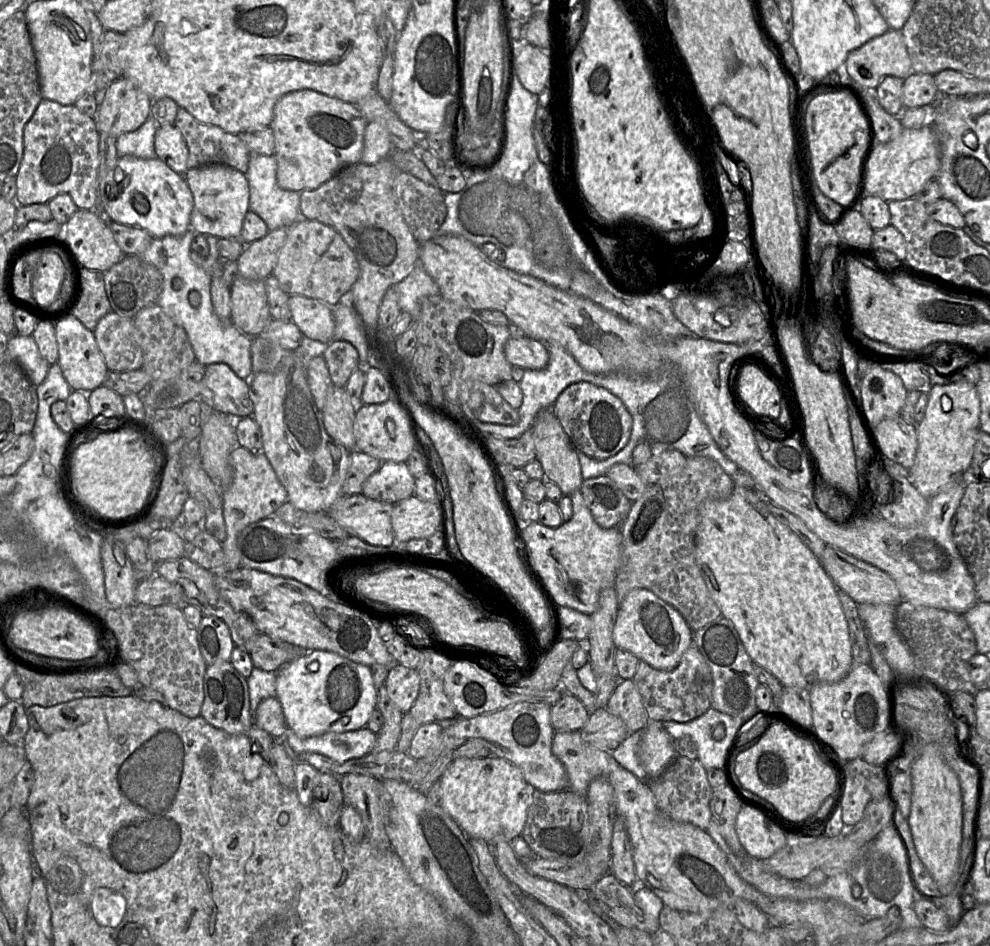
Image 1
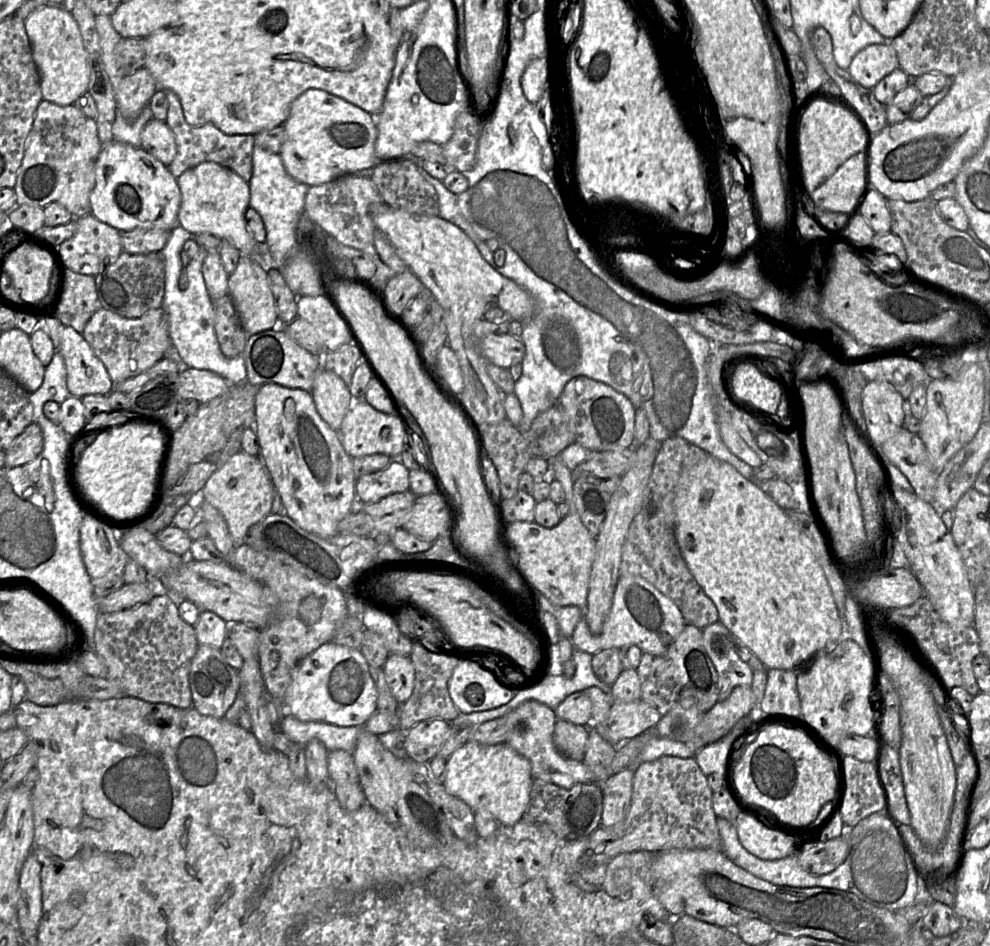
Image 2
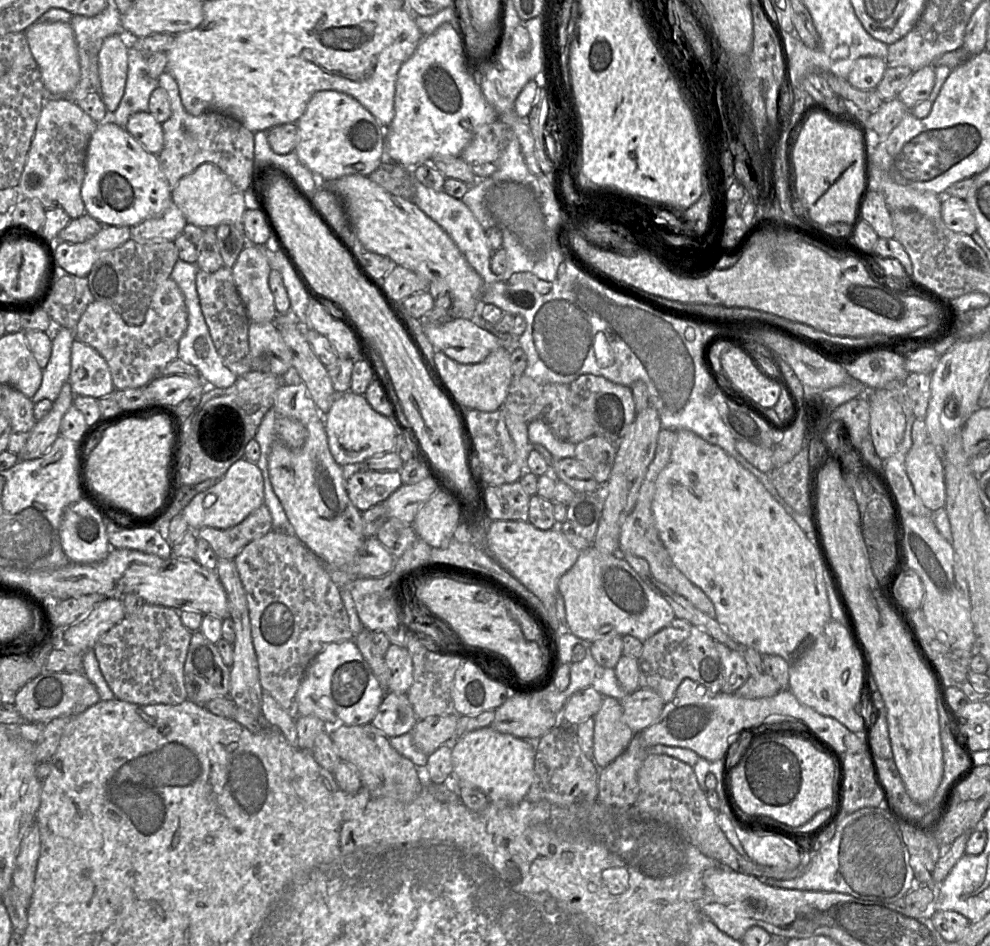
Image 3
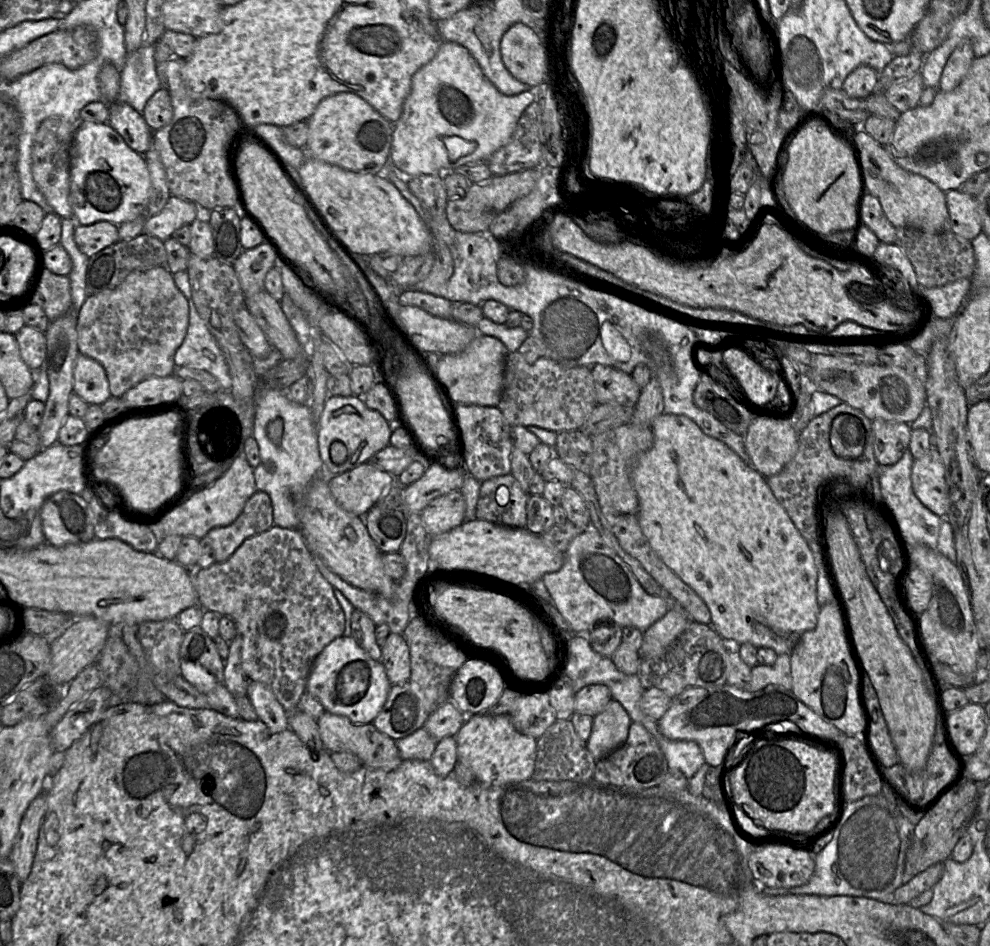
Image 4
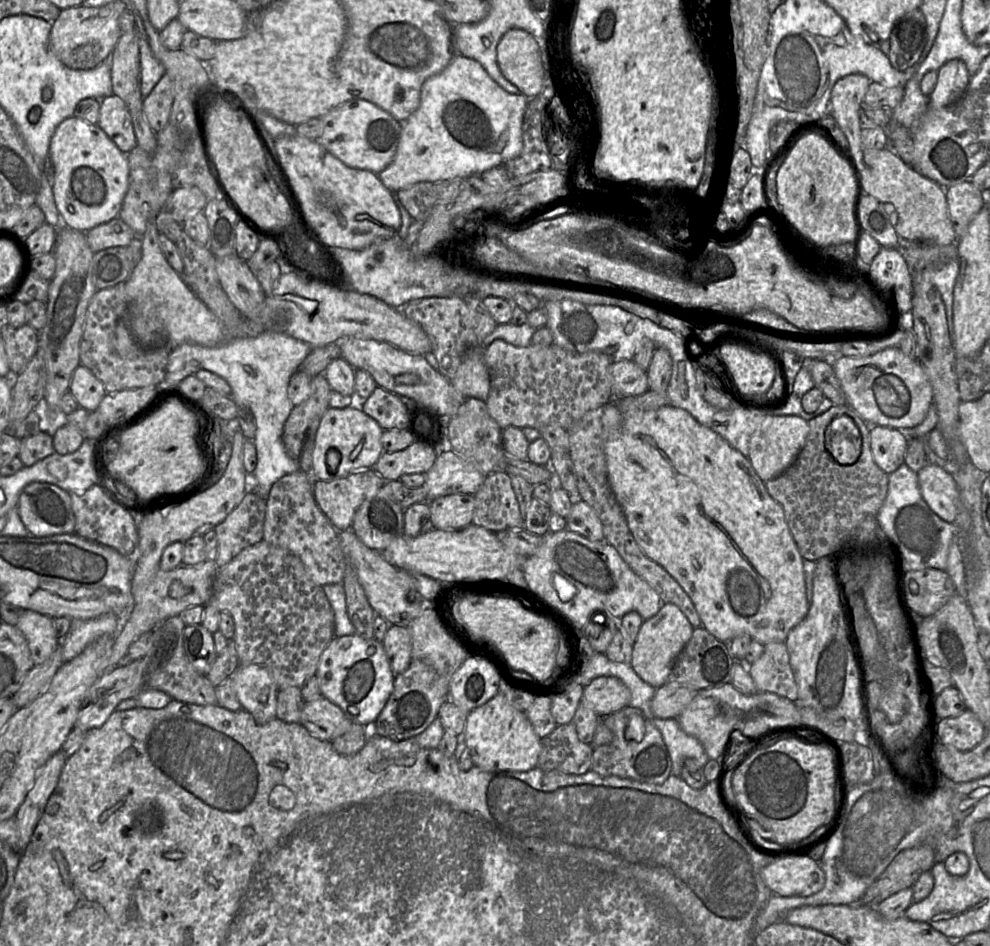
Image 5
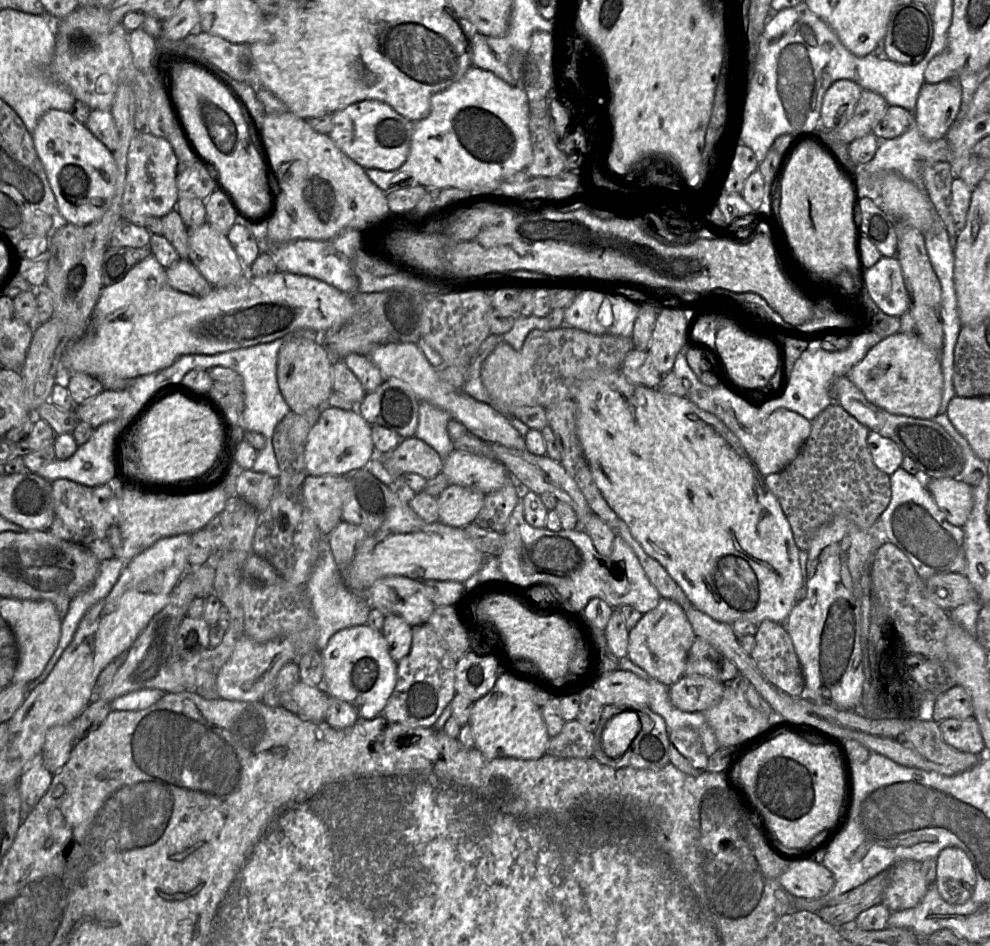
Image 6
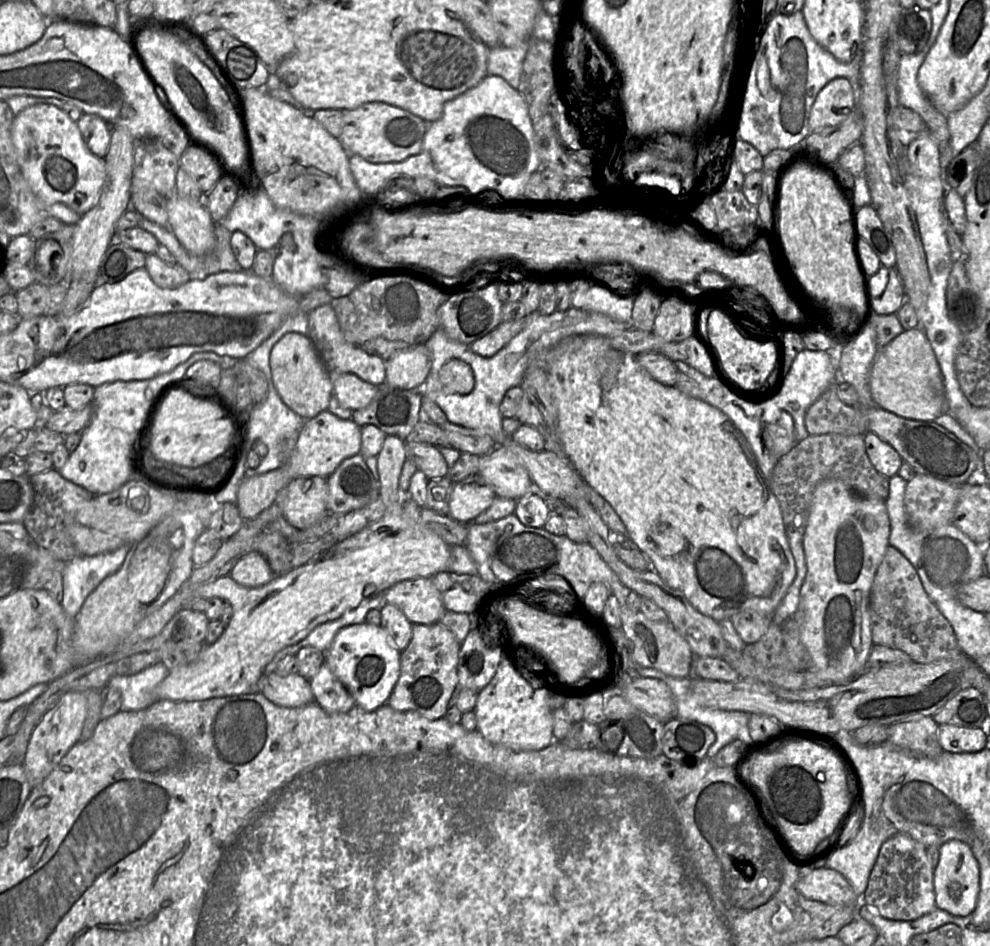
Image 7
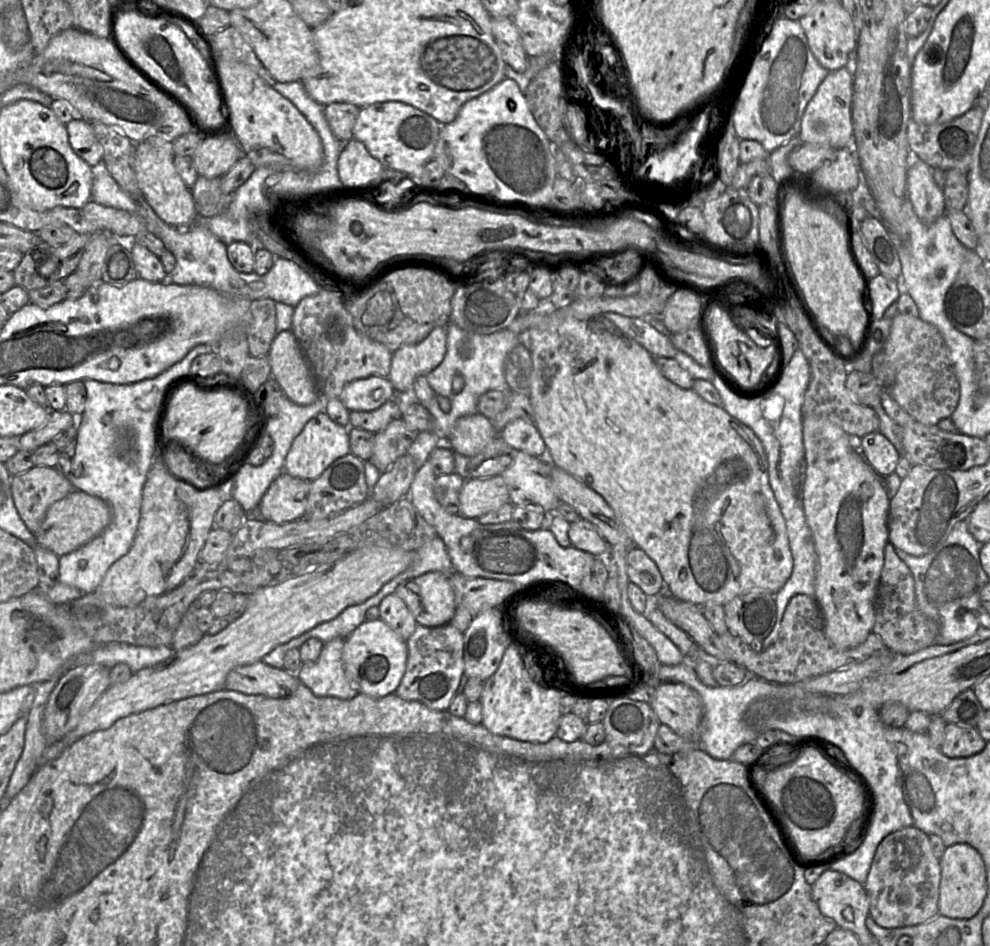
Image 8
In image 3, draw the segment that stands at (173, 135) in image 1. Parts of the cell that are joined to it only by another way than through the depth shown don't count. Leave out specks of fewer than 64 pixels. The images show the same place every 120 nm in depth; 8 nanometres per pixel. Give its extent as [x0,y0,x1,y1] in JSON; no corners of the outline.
[125,112,164,155]

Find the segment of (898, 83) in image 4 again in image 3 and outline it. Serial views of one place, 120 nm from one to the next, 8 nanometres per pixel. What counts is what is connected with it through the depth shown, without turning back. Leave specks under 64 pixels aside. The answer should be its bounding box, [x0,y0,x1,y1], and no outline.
[897,66,935,110]

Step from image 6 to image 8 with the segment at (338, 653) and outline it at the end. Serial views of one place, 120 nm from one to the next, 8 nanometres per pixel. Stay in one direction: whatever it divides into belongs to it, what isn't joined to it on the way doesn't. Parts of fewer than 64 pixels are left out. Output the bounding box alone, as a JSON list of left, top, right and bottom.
[342,620,407,698]

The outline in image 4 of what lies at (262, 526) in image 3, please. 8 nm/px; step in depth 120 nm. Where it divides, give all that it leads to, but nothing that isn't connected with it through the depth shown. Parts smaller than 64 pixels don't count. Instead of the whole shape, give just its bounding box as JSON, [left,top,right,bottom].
[206,491,273,563]

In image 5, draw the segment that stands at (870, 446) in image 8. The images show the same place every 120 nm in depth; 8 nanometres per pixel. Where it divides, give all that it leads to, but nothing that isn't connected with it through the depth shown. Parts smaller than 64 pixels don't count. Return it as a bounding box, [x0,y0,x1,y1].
[871,425,909,474]

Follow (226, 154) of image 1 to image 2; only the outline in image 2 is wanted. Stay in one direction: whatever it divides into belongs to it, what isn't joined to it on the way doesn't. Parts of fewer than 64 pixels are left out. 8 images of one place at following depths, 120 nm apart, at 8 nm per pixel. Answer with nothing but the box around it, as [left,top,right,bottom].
[164,90,254,182]

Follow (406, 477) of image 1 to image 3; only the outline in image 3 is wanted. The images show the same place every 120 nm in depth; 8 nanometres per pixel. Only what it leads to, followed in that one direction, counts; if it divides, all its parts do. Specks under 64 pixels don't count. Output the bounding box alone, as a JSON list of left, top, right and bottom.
[346,471,402,513]

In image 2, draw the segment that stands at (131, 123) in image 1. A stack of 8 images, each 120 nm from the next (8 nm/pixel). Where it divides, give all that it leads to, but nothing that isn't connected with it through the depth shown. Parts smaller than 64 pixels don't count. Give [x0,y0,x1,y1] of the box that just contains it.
[115,67,157,120]

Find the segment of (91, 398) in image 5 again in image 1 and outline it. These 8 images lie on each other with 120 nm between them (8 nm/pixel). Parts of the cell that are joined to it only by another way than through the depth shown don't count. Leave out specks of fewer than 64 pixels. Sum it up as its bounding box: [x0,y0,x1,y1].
[55,314,109,394]

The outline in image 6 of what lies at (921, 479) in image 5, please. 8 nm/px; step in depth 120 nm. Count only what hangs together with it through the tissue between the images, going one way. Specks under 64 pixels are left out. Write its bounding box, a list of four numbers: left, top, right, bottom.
[926,478,973,528]

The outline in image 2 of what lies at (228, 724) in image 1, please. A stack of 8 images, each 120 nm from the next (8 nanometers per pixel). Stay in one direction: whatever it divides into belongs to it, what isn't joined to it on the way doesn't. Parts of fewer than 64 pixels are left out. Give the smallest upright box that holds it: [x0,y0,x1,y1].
[189,645,239,718]

